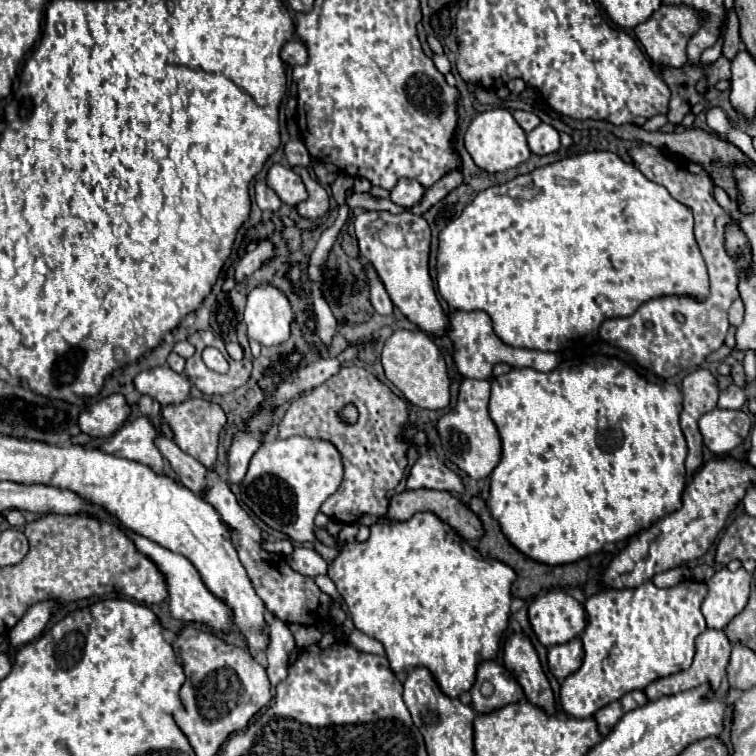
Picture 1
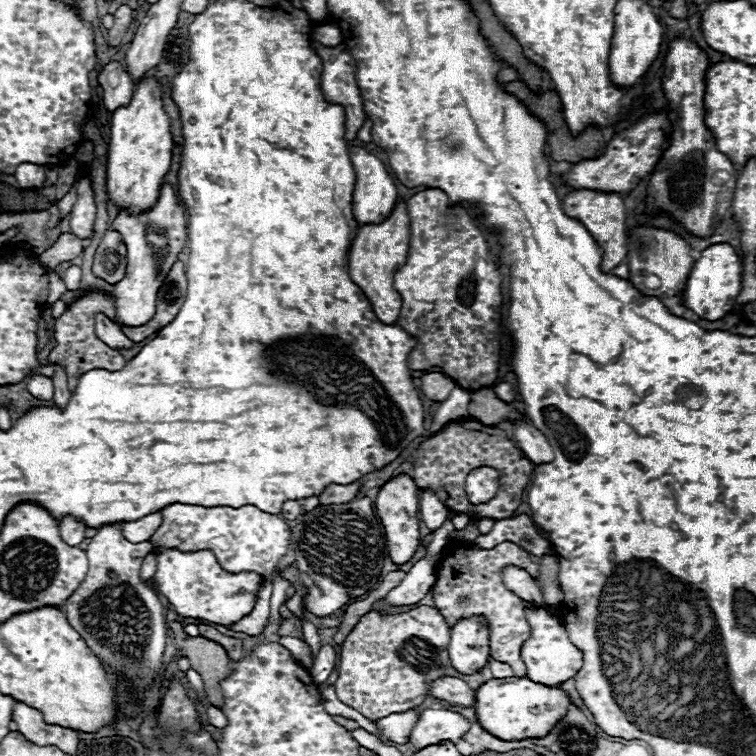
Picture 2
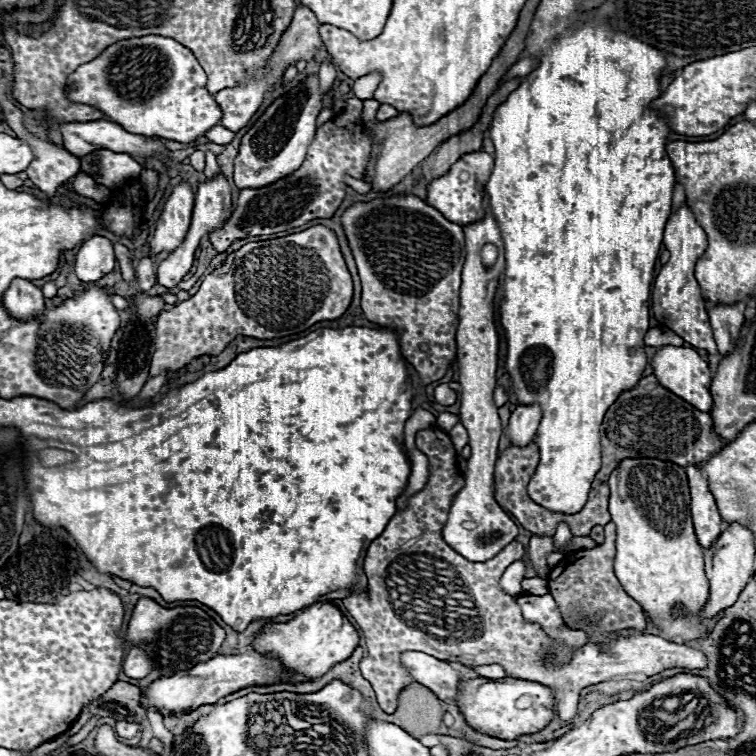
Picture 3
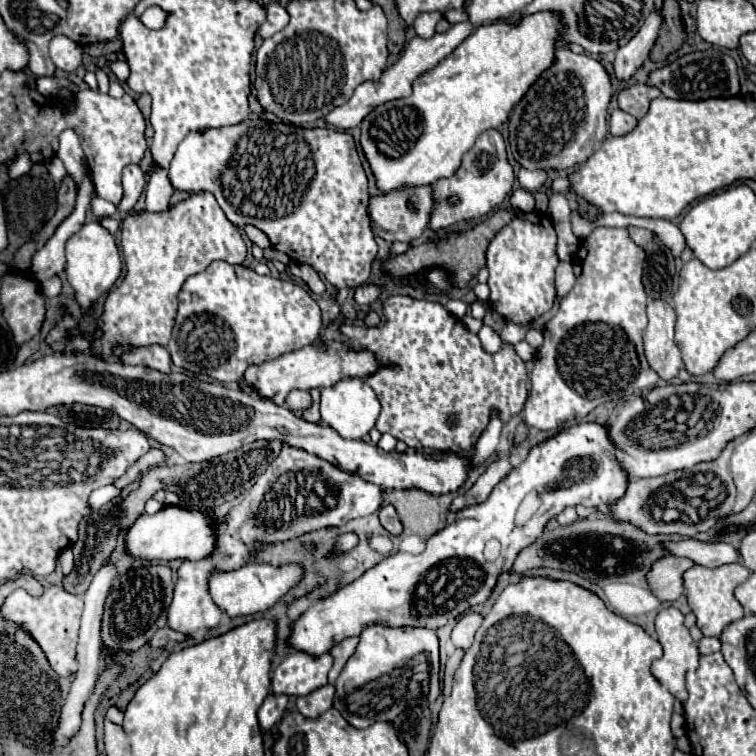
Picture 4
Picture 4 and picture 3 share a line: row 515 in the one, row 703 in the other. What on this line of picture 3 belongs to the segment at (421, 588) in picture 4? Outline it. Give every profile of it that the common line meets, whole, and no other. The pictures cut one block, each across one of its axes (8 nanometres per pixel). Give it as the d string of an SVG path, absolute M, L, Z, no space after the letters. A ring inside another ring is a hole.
M506 676L500 680L488 680L484 684L480 684L480 678L460 682L460 696L456 704L474 730L500 740L516 740L518 736L534 734L546 728L556 714L558 700L554 690L544 684ZM520 700L524 700L524 708L518 704Z

